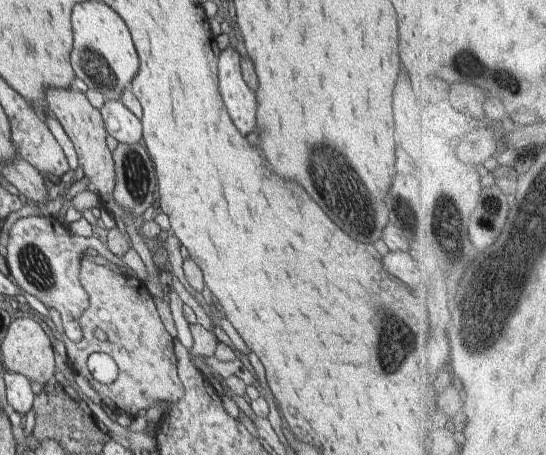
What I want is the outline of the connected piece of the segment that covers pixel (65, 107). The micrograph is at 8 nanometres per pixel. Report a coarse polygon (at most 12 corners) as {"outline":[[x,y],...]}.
{"outline":[[75,87],[46,88],[48,109],[72,140],[100,202],[113,196],[115,163],[101,112]]}

